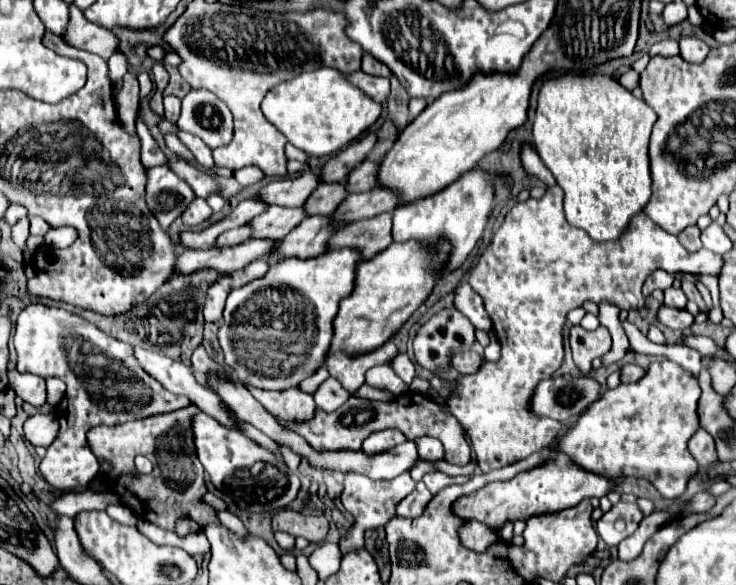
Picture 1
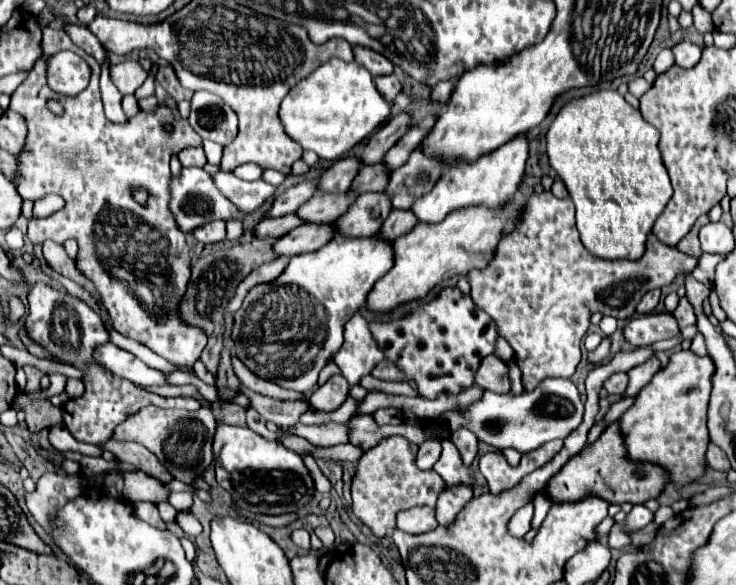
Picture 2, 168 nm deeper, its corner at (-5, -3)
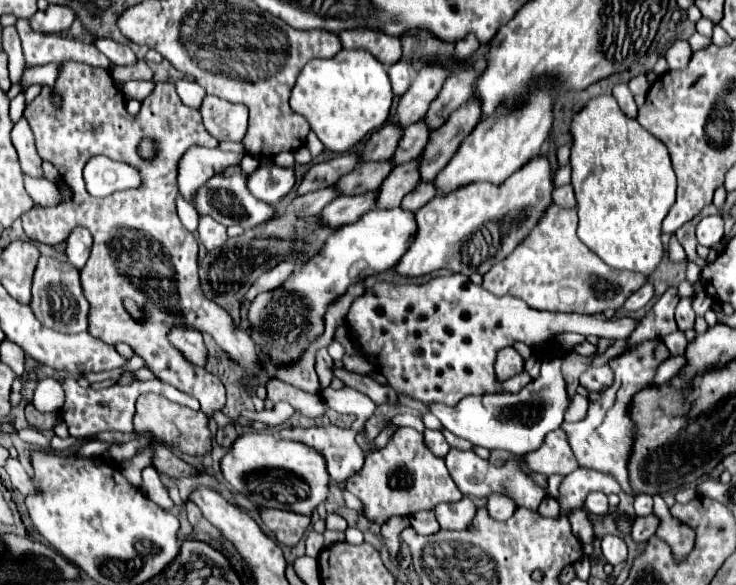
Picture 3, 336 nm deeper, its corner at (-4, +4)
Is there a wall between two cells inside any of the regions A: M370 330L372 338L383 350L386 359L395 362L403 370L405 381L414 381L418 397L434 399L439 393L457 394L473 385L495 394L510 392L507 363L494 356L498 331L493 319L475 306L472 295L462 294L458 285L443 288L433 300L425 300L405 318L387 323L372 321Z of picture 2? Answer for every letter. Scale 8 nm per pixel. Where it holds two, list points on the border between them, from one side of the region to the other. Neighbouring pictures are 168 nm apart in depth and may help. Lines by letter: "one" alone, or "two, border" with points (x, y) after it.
A: two, border (493, 355), (487, 355), (478, 364), (473, 375), (475, 384)

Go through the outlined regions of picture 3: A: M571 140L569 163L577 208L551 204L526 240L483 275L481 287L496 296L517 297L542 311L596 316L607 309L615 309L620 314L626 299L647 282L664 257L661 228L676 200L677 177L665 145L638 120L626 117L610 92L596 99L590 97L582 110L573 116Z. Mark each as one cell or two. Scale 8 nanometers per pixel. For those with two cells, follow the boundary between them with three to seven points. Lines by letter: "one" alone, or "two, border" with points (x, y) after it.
A: two, border (577, 208), (577, 236), (608, 266), (614, 269), (640, 273), (646, 278)

